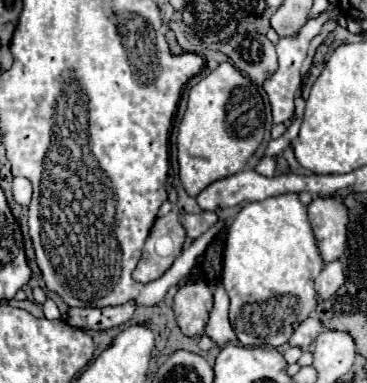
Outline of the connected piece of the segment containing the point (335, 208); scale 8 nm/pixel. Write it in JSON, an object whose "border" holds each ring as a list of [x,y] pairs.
{"border":[[[315,198],[309,204],[309,224],[313,228],[323,262],[337,260],[347,244],[347,210],[337,198]]]}

